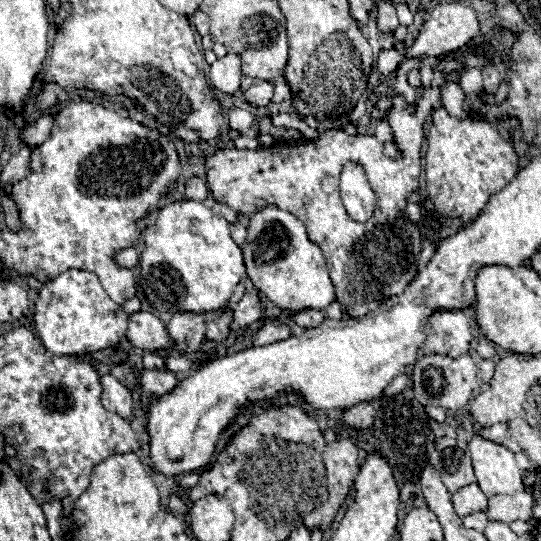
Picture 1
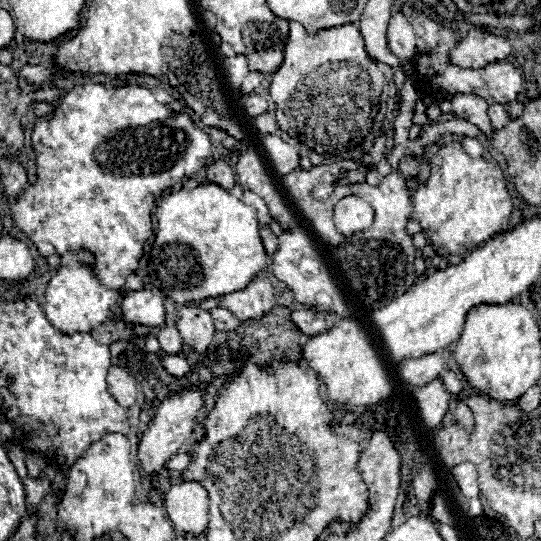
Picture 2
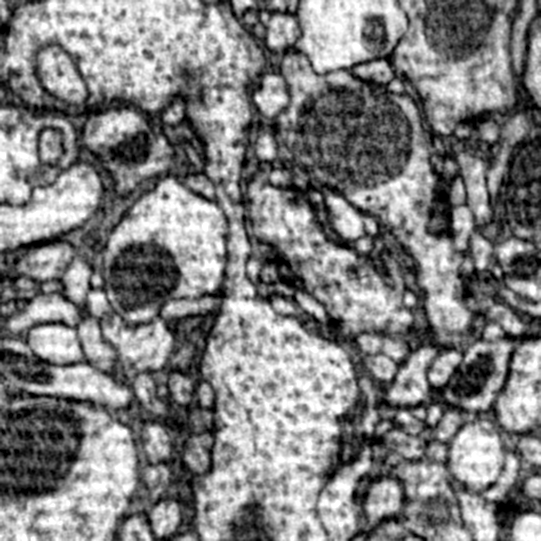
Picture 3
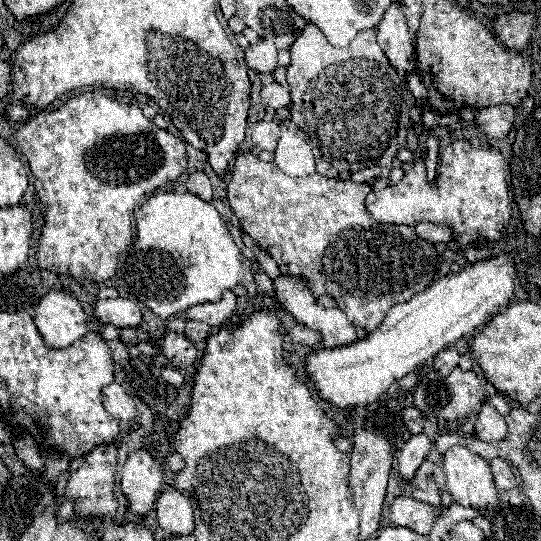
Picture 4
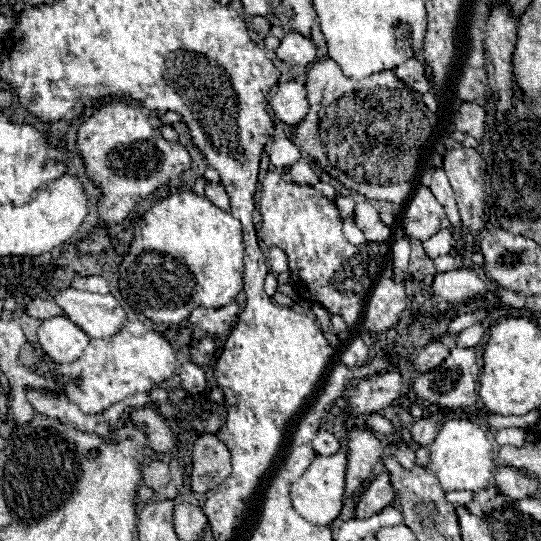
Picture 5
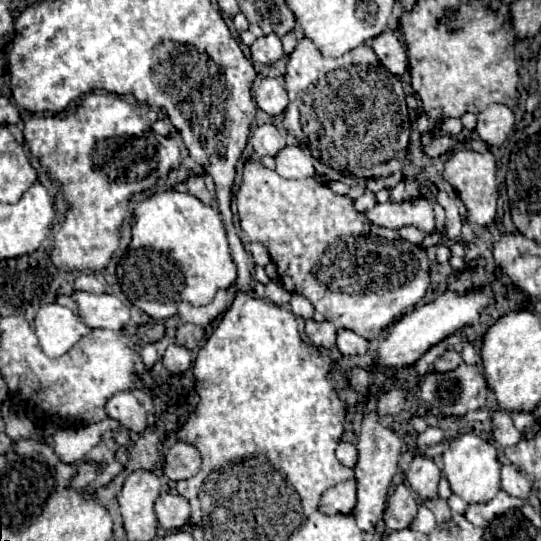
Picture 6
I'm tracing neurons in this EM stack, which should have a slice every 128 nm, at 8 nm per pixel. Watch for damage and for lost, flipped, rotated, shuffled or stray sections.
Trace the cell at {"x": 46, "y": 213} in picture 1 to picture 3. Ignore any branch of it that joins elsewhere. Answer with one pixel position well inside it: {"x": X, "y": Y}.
{"x": 130, "y": 152}

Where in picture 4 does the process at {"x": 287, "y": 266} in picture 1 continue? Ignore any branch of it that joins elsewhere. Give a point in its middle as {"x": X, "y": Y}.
{"x": 293, "y": 291}

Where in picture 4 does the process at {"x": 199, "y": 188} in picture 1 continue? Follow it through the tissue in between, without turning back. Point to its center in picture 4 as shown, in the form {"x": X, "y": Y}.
{"x": 198, "y": 183}

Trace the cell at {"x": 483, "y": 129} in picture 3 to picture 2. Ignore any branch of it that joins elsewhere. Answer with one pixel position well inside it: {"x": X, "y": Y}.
{"x": 500, "y": 119}

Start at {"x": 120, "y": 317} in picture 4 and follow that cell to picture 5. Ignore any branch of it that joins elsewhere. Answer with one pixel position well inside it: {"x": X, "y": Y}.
{"x": 99, "y": 314}

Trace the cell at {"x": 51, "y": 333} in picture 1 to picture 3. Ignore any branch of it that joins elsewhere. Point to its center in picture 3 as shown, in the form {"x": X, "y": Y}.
{"x": 57, "y": 344}

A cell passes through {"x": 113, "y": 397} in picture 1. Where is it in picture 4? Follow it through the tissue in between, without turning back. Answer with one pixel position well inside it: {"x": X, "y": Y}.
{"x": 115, "y": 399}

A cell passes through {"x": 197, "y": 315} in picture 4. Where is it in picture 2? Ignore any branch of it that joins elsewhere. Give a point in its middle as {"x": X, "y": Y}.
{"x": 257, "y": 300}

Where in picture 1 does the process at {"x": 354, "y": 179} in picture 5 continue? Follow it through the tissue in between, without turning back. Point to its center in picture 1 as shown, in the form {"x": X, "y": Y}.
{"x": 330, "y": 60}

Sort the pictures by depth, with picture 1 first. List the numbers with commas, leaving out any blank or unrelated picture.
1, 2, 4, 6, 5, 3

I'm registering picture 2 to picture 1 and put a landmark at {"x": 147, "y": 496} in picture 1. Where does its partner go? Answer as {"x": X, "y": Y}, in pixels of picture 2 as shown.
{"x": 129, "y": 475}

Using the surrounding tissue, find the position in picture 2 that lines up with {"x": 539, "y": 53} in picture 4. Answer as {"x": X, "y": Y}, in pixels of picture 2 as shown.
{"x": 529, "y": 57}

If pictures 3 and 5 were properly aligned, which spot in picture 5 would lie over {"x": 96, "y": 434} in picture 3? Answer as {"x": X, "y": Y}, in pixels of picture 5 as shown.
{"x": 110, "y": 440}

